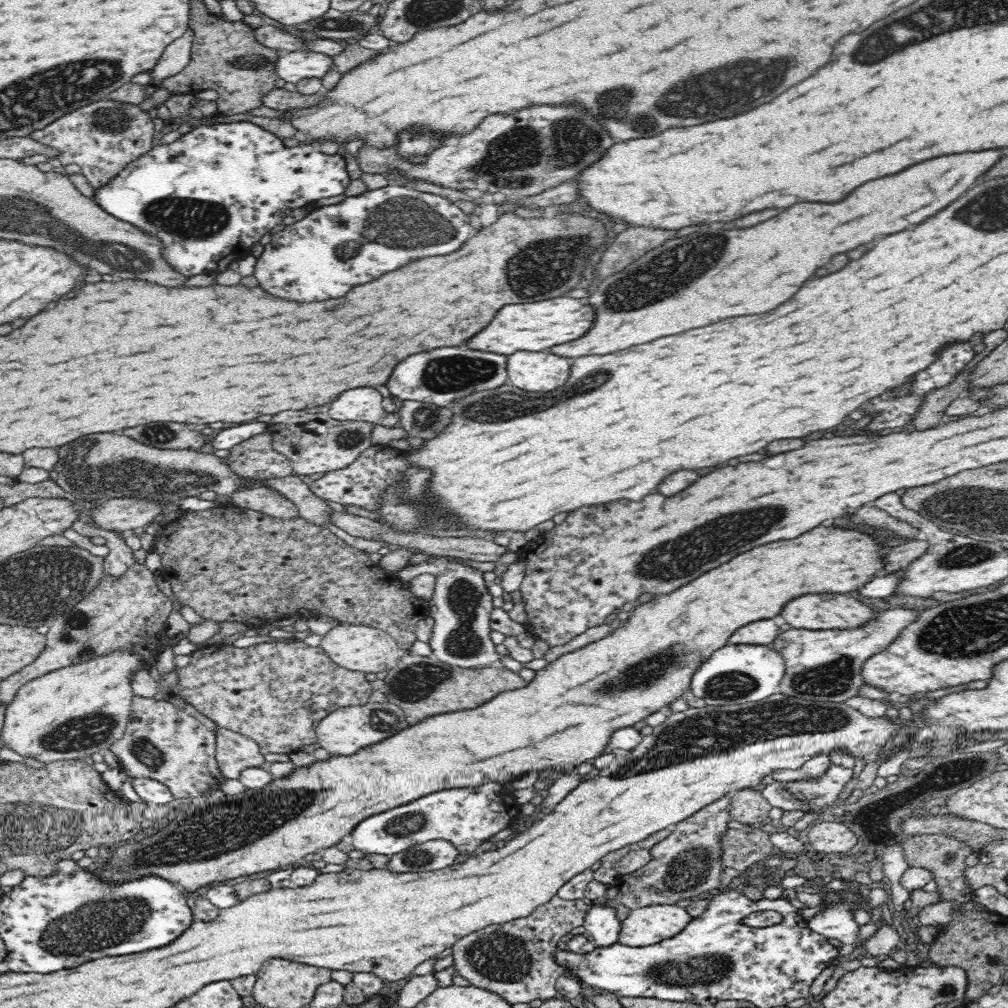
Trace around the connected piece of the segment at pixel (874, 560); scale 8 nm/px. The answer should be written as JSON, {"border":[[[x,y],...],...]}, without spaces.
{"border":[[[818,526],[818,528],[814,528],[814,530],[810,530],[810,532],[802,534],[802,536],[798,536],[798,538],[794,538],[794,540],[770,542],[770,544],[766,544],[766,546],[758,546],[758,548],[746,552],[746,554],[740,554],[740,556],[732,558],[730,562],[718,566],[716,570],[710,570],[710,572],[702,574],[700,578],[696,578],[696,580],[693,580],[690,584],[686,584],[686,586],[682,586],[682,588],[678,588],[678,590],[674,590],[672,594],[655,595],[651,601],[632,607],[631,617],[617,629],[611,631],[608,636],[591,642],[574,652],[562,655],[560,658],[554,660],[554,662],[549,662],[537,672],[532,682],[524,688],[498,694],[496,698],[492,698],[492,700],[478,706],[478,708],[474,708],[474,710],[462,710],[462,712],[450,712],[450,714],[438,714],[438,716],[434,716],[434,718],[426,718],[426,720],[418,722],[416,726],[406,728],[406,730],[398,732],[396,736],[386,738],[386,740],[382,740],[382,742],[368,746],[366,749],[360,750],[357,754],[351,755],[350,757],[332,755],[329,760],[317,760],[309,766],[296,768],[292,770],[288,776],[273,778],[262,788],[245,788],[245,790],[237,795],[224,794],[222,800],[220,800],[218,804],[208,806],[208,808],[202,808],[202,810],[196,810],[194,814],[186,816],[184,820],[181,820],[179,814],[176,812],[172,814],[166,822],[157,825],[157,832],[152,834],[152,836],[146,836],[139,842],[134,841],[134,838],[130,838],[129,841],[123,841],[122,845],[116,847],[114,851],[104,851],[102,856],[97,860],[97,862],[100,863],[100,867],[96,868],[93,873],[98,879],[104,881],[104,883],[110,883],[110,885],[119,885],[120,883],[128,882],[132,879],[142,878],[142,876],[146,876],[146,874],[158,874],[160,878],[166,878],[168,882],[180,886],[184,894],[195,895],[196,890],[208,886],[208,884],[212,884],[212,882],[223,882],[227,884],[235,882],[235,879],[239,876],[248,876],[258,872],[266,872],[266,870],[279,870],[284,868],[284,866],[290,866],[290,864],[298,862],[298,860],[303,857],[309,858],[322,849],[336,845],[345,836],[351,835],[354,828],[356,828],[360,822],[366,820],[366,818],[374,817],[375,815],[381,814],[382,811],[414,802],[414,799],[438,792],[439,790],[479,787],[485,782],[498,782],[503,785],[509,785],[516,776],[524,775],[530,772],[530,770],[536,770],[542,773],[545,771],[544,768],[552,767],[570,770],[584,762],[601,756],[607,746],[610,745],[610,739],[611,736],[614,735],[614,732],[622,730],[622,728],[634,726],[636,723],[645,720],[655,712],[666,711],[666,708],[670,704],[678,700],[686,690],[689,690],[692,676],[694,672],[696,672],[696,668],[698,668],[704,660],[708,660],[710,654],[712,654],[714,650],[726,646],[728,644],[728,639],[741,626],[746,626],[751,622],[761,621],[766,618],[774,619],[774,616],[778,616],[778,614],[782,612],[786,602],[790,602],[790,600],[794,600],[802,596],[802,594],[838,593],[848,595],[850,592],[855,592],[856,588],[860,588],[862,584],[866,584],[866,582],[870,581],[874,577],[874,574],[882,568],[882,563],[880,563],[878,556],[878,549],[879,546],[874,542],[872,537],[868,538],[868,535],[864,536],[864,534],[854,532],[854,530],[844,530],[844,532],[842,532],[842,528],[832,528],[832,526],[828,526],[828,528]]]}

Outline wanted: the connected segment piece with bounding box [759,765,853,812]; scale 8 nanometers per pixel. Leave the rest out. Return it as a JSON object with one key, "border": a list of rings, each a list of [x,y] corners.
{"border":[[[830,766],[828,772],[813,781],[780,782],[760,787],[762,796],[772,806],[782,810],[809,812],[832,804],[844,785],[852,778],[853,771],[842,766]]]}

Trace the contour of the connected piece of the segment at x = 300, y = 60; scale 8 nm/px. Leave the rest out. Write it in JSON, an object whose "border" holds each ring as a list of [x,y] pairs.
{"border":[[[307,50],[282,51],[278,54],[278,60],[274,62],[274,71],[278,73],[278,78],[285,82],[296,83],[302,78],[322,78],[333,65],[332,59],[323,53]]]}

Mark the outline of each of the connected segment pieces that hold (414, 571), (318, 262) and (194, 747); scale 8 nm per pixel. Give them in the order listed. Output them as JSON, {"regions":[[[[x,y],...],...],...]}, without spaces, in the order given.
{"regions":[[[[438,557],[419,565],[404,567],[395,575],[404,583],[418,574],[433,574],[436,577],[432,598],[426,603],[434,619],[428,640],[434,658],[463,669],[481,669],[496,662],[500,656],[490,636],[493,597],[486,589],[488,584],[482,577],[482,571],[448,561],[448,557]]],[[[389,184],[346,197],[340,204],[321,207],[271,236],[272,241],[264,245],[263,253],[257,258],[254,278],[258,278],[260,286],[268,294],[284,300],[320,302],[330,298],[342,298],[354,286],[372,282],[384,272],[394,272],[410,264],[412,260],[452,254],[476,234],[470,225],[470,218],[448,199],[428,192],[418,192],[407,186]]],[[[134,696],[131,708],[124,736],[118,738],[107,749],[116,755],[119,768],[134,779],[144,777],[162,782],[171,790],[174,798],[190,798],[190,796],[196,798],[208,790],[220,792],[220,786],[227,778],[220,773],[218,762],[215,759],[215,734],[210,728],[206,728],[196,718],[186,714],[184,710],[178,710],[176,706],[163,699],[155,700],[154,698]]]]}

